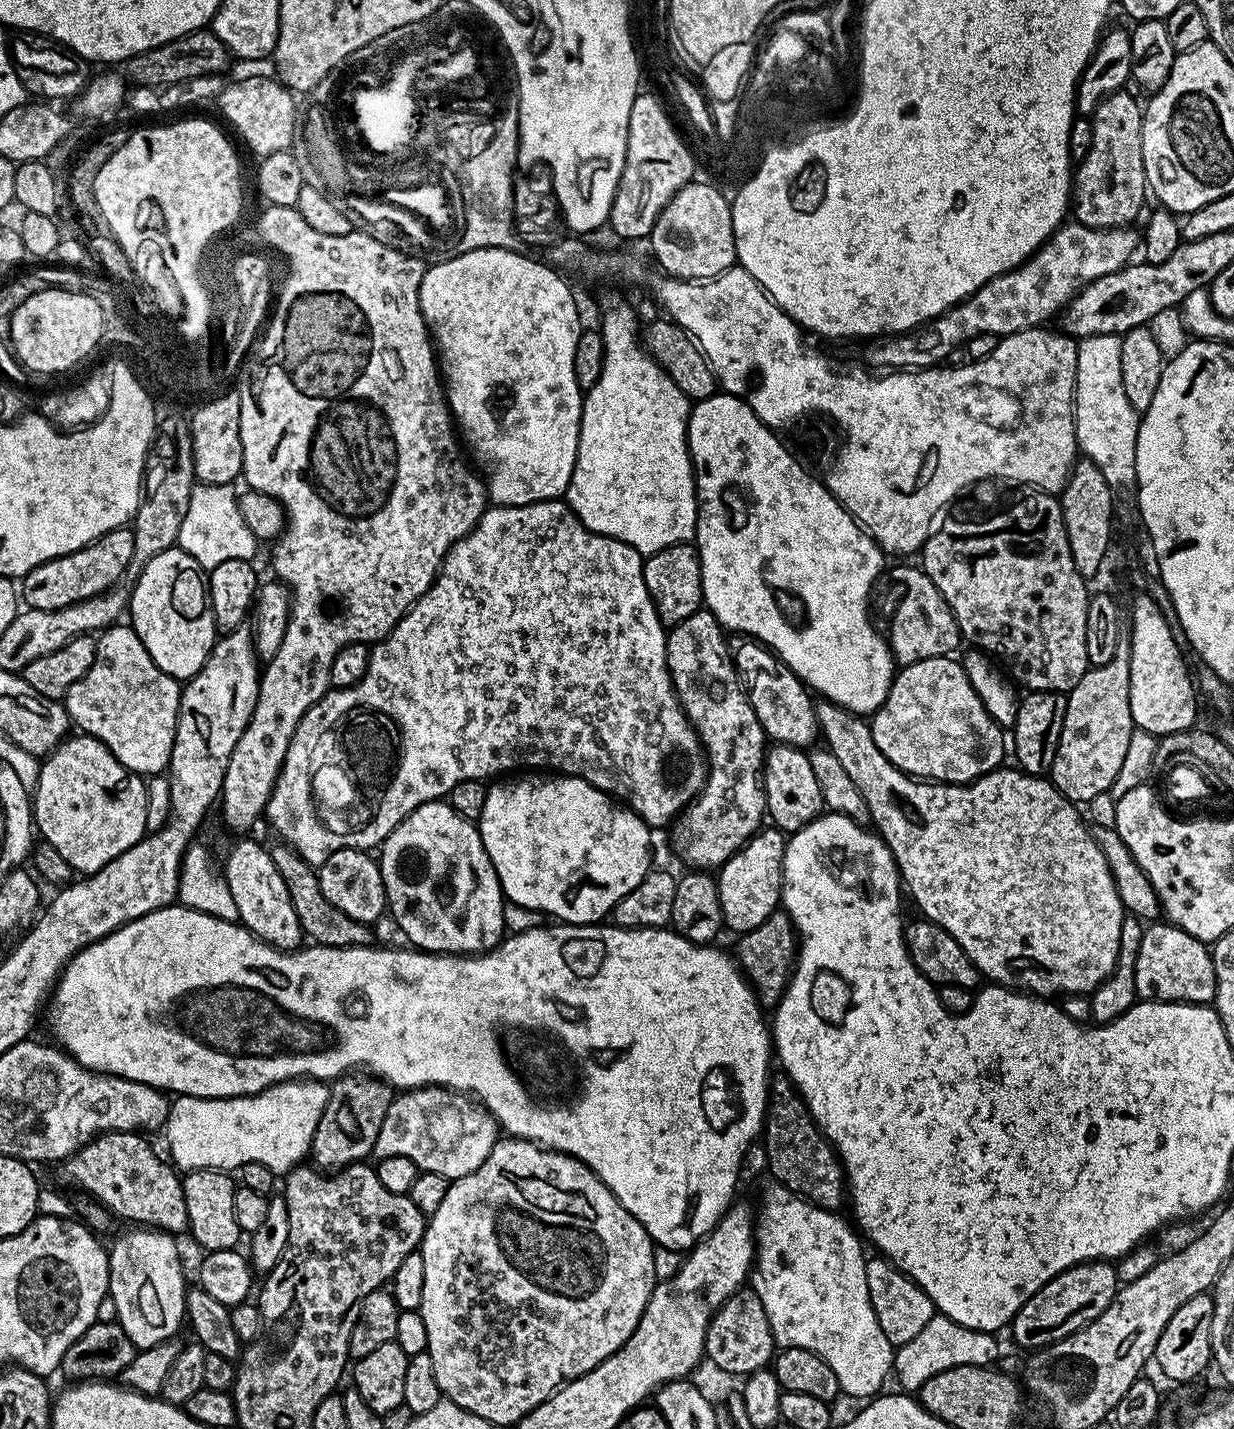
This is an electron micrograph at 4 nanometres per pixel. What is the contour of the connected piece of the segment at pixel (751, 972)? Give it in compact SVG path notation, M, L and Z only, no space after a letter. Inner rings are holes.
M777 910L766 918L766 922L762 922L762 926L743 933L737 940L740 941L736 944L734 959L740 965L740 971L747 976L761 1005L768 1010L775 1009L796 963L798 937L792 920L787 912Z

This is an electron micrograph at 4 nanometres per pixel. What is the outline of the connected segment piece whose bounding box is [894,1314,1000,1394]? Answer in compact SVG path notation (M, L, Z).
M946 1315L932 1316L917 1336L895 1349L894 1380L904 1387L901 1389L905 1393L916 1394L927 1379L951 1367L967 1364L991 1365L995 1361L992 1359L1000 1352L996 1339L993 1333L967 1328Z

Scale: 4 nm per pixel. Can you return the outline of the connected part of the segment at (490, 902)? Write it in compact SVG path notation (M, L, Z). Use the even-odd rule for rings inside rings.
M431 800L418 806L379 845L378 863L384 889L388 895L387 911L392 912L411 947L437 954L479 954L491 952L505 939L504 905L498 874L482 846L480 829L462 818L446 802Z

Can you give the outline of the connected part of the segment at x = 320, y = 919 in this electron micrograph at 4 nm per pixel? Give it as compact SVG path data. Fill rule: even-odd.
M283 842L271 845L270 851L274 866L278 866L278 874L282 874L282 882L286 882L286 890L290 890L290 902L294 902L299 924L315 945L323 948L369 947L375 941L373 929L369 925L350 918L332 903L326 902L320 885L320 873L313 865L307 864L295 850Z

